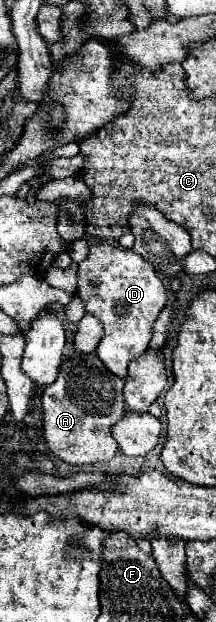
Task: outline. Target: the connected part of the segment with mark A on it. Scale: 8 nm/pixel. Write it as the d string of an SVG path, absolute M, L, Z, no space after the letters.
M95 353L77 361L65 361L55 383L43 391L43 435L57 459L69 465L91 465L111 459L117 451L111 427L125 415L123 381L113 377Z

